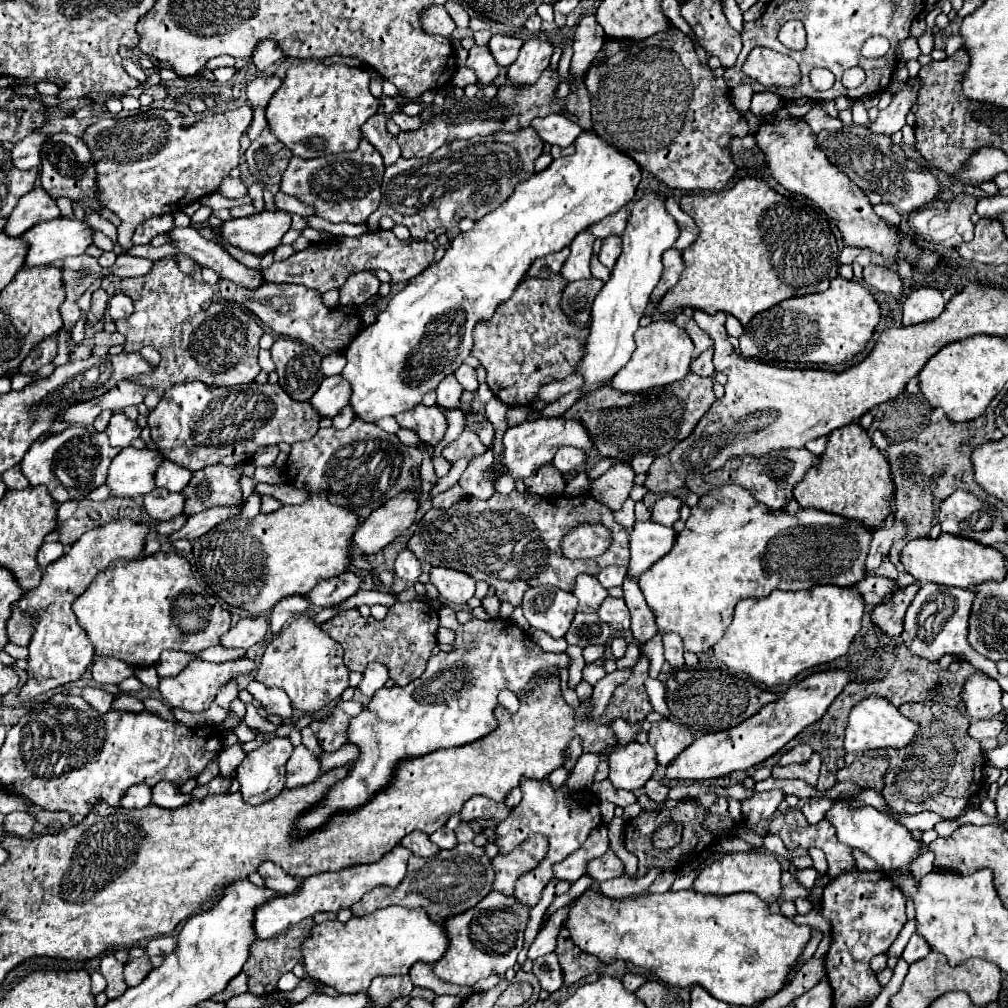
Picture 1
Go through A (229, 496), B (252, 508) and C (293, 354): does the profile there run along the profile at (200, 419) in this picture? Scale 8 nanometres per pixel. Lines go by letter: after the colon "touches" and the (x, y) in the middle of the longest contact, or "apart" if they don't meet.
A: touches (214, 464)
B: apart
C: touches (291, 396)

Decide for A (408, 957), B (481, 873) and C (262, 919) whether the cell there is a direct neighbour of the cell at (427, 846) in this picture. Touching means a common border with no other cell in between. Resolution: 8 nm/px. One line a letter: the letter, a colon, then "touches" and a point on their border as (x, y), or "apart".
A: apart
B: touches (425, 857)
C: touches (407, 848)

